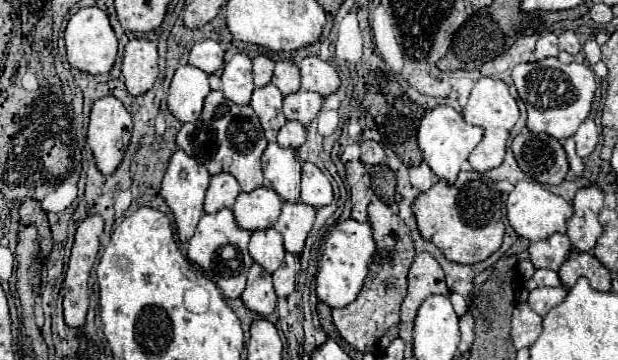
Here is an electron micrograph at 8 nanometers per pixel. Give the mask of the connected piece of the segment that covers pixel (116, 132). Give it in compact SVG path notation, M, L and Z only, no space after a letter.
M102 97L92 105L88 125L88 145L102 175L112 175L130 145L132 117L116 97Z

